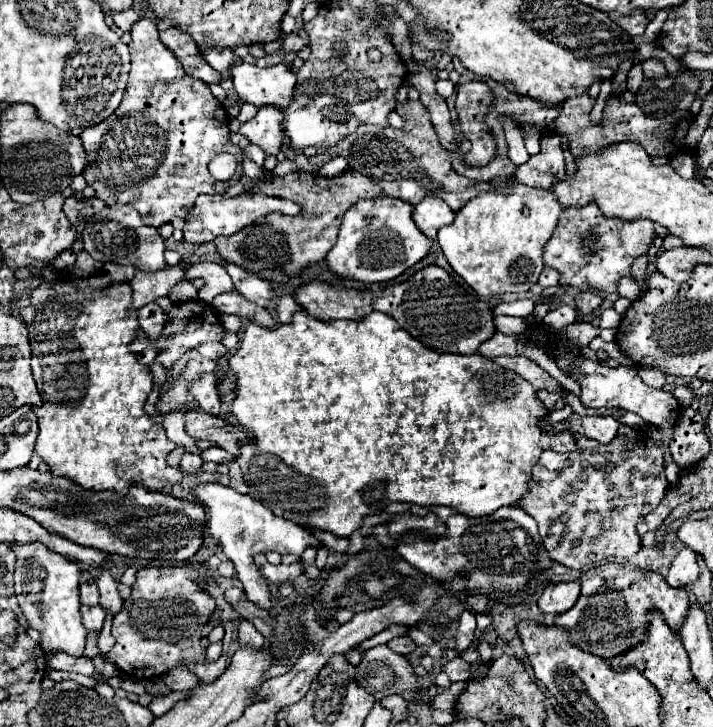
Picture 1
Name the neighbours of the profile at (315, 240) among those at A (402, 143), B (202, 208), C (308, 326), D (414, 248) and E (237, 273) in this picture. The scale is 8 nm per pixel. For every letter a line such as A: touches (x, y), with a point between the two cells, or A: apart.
A: touches (369, 178)
B: touches (283, 198)
C: apart
D: touches (342, 220)
E: touches (250, 271)

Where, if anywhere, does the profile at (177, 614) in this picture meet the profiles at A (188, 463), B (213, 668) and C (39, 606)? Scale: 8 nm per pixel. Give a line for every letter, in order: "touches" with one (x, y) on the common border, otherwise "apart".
A: apart
B: touches (194, 662)
C: touches (85, 643)

